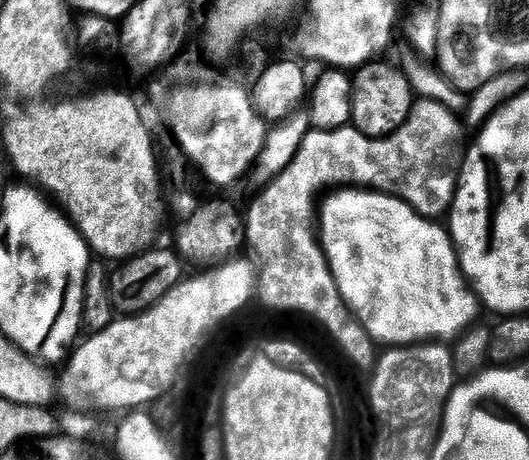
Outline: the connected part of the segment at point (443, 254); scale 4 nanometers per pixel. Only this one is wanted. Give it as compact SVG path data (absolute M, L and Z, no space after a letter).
M340 190L329 195L327 199L323 201L318 212L320 243L324 249L324 255L328 257L328 264L332 267L332 273L344 303L356 315L356 319L360 321L360 324L368 331L373 340L384 346L419 346L425 342L452 342L463 336L469 328L479 321L476 319L479 318L480 312L482 313L482 305L468 281L464 279L463 272L460 271L460 258L452 243L449 229L445 225L443 228L440 222L435 219L419 216L405 200L399 200L397 196L385 196L383 192Z

